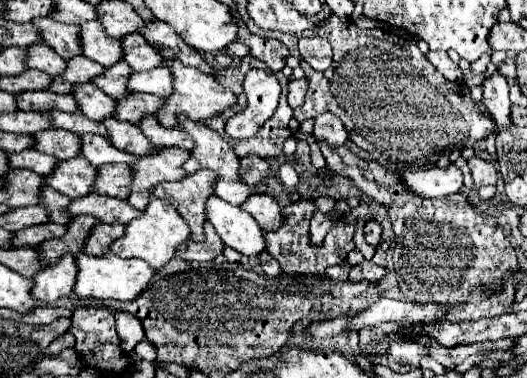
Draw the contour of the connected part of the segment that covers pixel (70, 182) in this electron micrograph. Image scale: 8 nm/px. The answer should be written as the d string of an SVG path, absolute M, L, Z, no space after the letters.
M76 156L60 162L56 170L50 176L46 176L46 182L58 192L70 198L78 198L94 190L96 174L98 174L98 168L94 168L86 158Z

